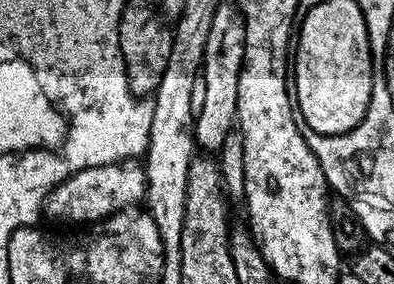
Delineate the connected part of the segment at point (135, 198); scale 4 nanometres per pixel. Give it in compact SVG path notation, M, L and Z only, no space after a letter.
M136 159L122 160L119 164L104 164L79 170L71 178L51 190L45 200L44 219L58 220L61 224L89 224L100 222L123 208L140 205L145 200L145 169Z

